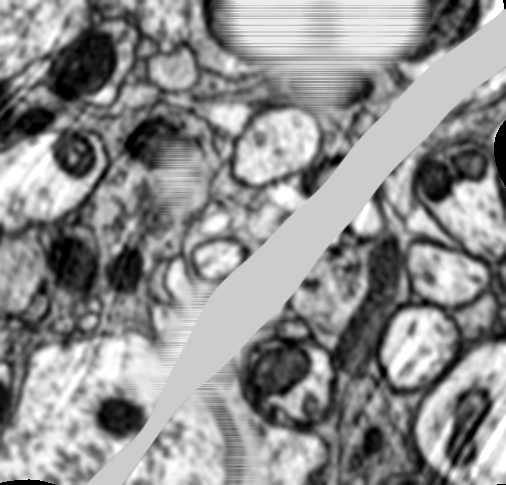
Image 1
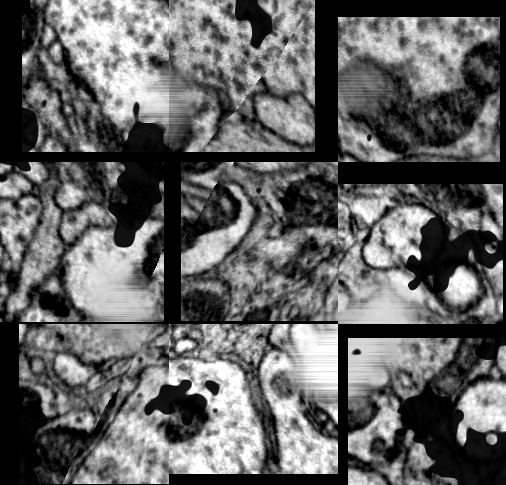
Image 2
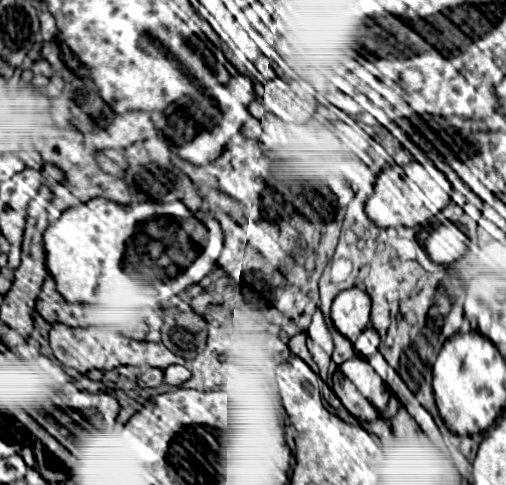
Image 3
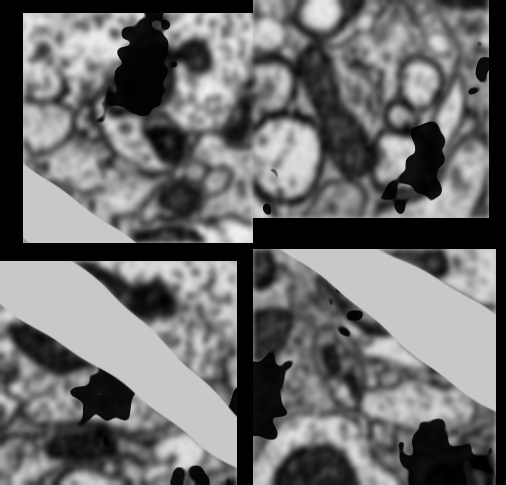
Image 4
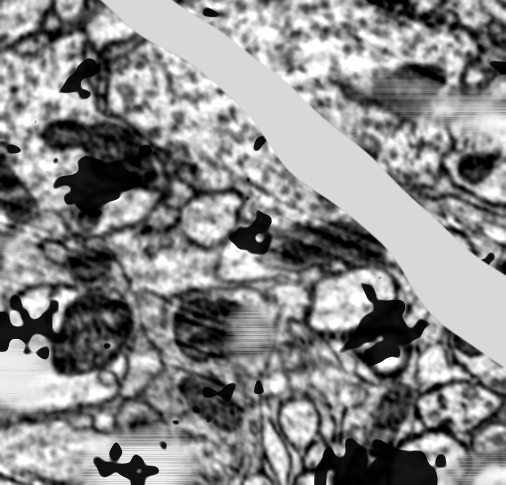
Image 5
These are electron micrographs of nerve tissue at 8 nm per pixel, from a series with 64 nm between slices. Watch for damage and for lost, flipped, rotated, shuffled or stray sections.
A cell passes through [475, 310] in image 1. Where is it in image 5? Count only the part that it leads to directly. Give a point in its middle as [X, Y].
[495, 438]

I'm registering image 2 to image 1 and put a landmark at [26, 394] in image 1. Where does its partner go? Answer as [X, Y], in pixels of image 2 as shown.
[124, 407]

